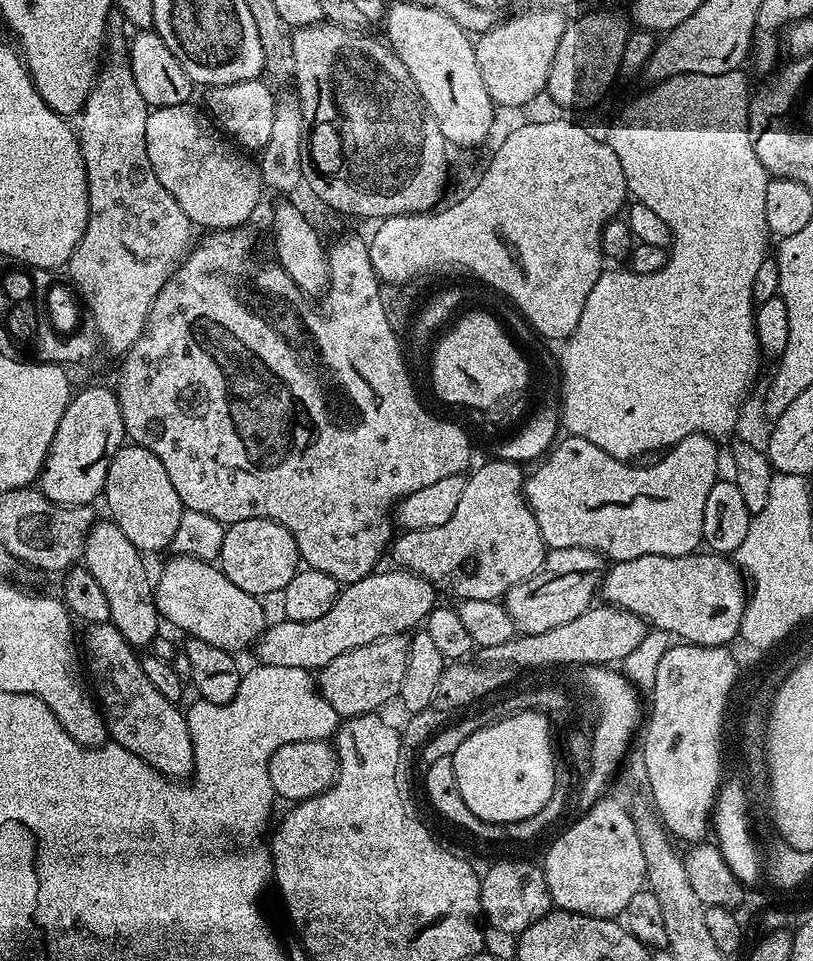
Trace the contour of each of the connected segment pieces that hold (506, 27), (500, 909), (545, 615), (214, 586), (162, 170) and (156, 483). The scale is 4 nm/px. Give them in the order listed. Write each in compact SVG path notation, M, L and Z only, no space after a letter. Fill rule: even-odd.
M537 8L517 11L517 16L501 19L489 32L475 37L478 70L482 70L482 82L486 82L486 94L490 94L493 105L504 108L520 108L528 104L536 95L543 93L550 78L551 63L558 48L559 39L566 27L565 13L555 8Z
M500 860L480 876L480 911L487 927L521 934L554 908L543 867L528 860Z
M553 548L545 555L544 564L526 582L510 589L502 597L502 603L509 612L515 627L524 634L542 634L546 630L554 630L554 626L562 626L565 622L574 622L578 614L593 607L592 600L602 588L602 581L606 571L605 557L589 548Z
M173 555L171 559L165 562L160 577L154 580L159 615L174 627L181 628L185 637L210 642L210 646L218 646L218 650L240 654L243 648L251 649L266 627L264 608L260 605L263 603L234 586L215 563L190 556Z
M187 103L149 111L146 154L150 154L150 166L154 166L158 182L174 194L178 206L182 206L193 225L200 227L201 224L204 230L231 230L247 225L252 211L260 204L259 167L253 161L251 164L243 151L233 147L201 109L200 113L192 107Z
M128 442L118 450L118 454L114 454L110 470L106 470L102 500L108 503L110 520L126 534L140 553L171 549L185 506L178 498L178 490L174 490L174 485L170 483L162 462L158 462L150 450Z

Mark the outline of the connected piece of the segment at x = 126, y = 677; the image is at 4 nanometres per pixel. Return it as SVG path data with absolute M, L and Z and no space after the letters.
M111 622L87 625L85 629L84 644L82 640L84 666L109 739L138 755L169 779L191 777L194 769L193 739L190 738L188 719L183 709L155 689L142 670L137 651Z

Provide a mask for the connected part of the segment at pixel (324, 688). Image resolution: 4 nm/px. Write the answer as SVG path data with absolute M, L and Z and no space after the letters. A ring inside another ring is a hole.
M407 635L383 636L366 646L338 654L334 662L318 672L318 687L326 702L330 702L330 706L334 706L334 710L342 718L379 713L383 704L399 697L408 657L408 642Z

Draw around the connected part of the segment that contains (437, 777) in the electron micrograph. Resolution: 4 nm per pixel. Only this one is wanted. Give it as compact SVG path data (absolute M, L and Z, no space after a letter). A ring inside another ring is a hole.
M444 757L435 762L427 763L425 769L424 788L431 806L444 819L468 831L470 835L477 836L480 840L532 840L535 836L542 835L560 815L564 816L566 812L566 796L565 794L563 796L563 791L557 790L553 792L550 802L546 802L546 806L542 806L542 810L538 810L538 814L530 814L530 818L519 820L513 824L491 824L478 818L478 814L474 814L474 810L470 810L466 802L462 802L462 794L458 789L457 779L454 778L451 757Z

